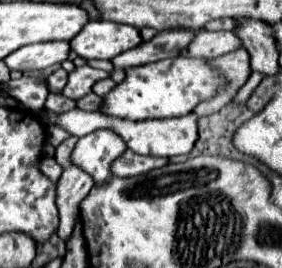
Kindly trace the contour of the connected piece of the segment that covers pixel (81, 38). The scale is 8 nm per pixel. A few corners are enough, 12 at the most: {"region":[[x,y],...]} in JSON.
{"region":[[90,21],[74,41],[82,59],[114,59],[140,43],[136,27]]}

